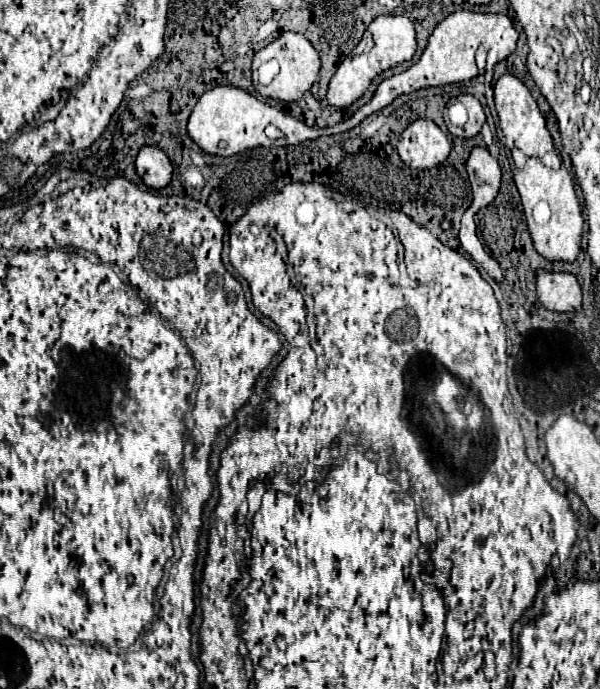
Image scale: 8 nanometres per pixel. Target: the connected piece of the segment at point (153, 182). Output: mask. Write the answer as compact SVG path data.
M157 145L143 147L135 159L135 165L137 175L151 189L163 189L173 177L173 165Z

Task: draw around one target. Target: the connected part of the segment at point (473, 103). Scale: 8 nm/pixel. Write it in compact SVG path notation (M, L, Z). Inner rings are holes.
M459 95L459 97L452 98L449 101L446 110L451 103L456 101L463 103L463 105L467 107L469 119L467 119L467 123L465 123L463 127L455 127L455 125L451 125L447 112L445 111L444 121L447 129L449 129L453 135L457 135L457 137L475 137L475 135L481 131L481 127L485 125L485 113L483 113L481 103L479 103L479 101L477 101L473 95Z

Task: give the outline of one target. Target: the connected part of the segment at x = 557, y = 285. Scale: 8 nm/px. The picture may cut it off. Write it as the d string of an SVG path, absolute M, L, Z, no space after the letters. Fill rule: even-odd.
M537 271L537 297L549 311L581 311L581 287L577 277L571 273Z

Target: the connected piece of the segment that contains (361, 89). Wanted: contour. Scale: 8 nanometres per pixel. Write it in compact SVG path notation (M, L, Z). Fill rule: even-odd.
M405 15L377 17L367 27L363 39L353 49L353 53L347 55L343 59L343 63L339 65L339 69L335 71L335 75L333 75L331 83L329 83L329 91L327 91L329 105L333 105L337 109L345 109L345 107L353 105L367 91L367 87L373 81L373 77L377 77L379 73L383 73L383 71L387 71L391 67L401 65L403 61L411 61L415 51L417 51L415 27L413 27L409 17L405 17Z

